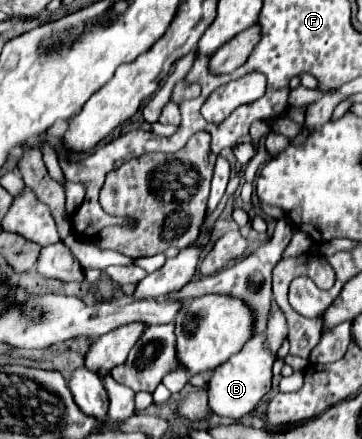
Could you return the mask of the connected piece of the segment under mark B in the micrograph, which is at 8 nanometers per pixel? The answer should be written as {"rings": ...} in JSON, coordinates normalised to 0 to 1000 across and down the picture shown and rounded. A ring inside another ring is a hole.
{"rings":[[[768,706],[768,711],[746,715],[740,752],[724,765],[685,774],[663,802],[635,811],[635,820],[624,820],[624,829],[602,834],[586,847],[580,870],[575,870],[575,925],[580,925],[580,934],[597,938],[602,948],[630,948],[646,957],[691,943],[707,929],[707,920],[718,916],[718,907],[746,888],[757,806],[768,802],[785,770],[790,770],[790,724]]]}

